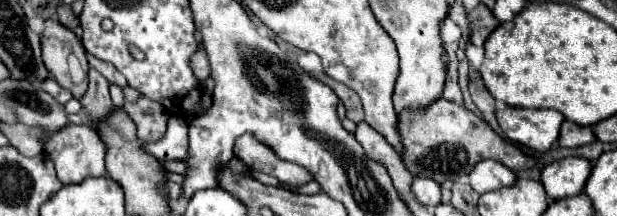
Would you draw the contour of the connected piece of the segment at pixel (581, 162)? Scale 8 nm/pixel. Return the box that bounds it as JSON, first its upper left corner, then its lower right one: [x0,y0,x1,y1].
[541,156,591,200]

